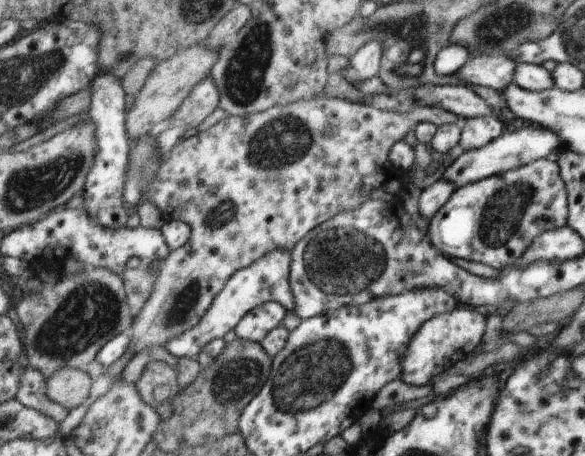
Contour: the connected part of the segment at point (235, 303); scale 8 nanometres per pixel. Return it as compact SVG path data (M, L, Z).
M271 250L250 266L239 268L226 283L225 288L218 297L215 298L213 305L205 314L205 317L192 330L187 330L181 339L172 341L169 351L183 358L197 359L197 354L217 338L222 338L229 330L234 330L235 326L252 309L256 309L265 302L277 302L281 304L287 313L293 313L294 296L290 289L290 252L287 250Z

